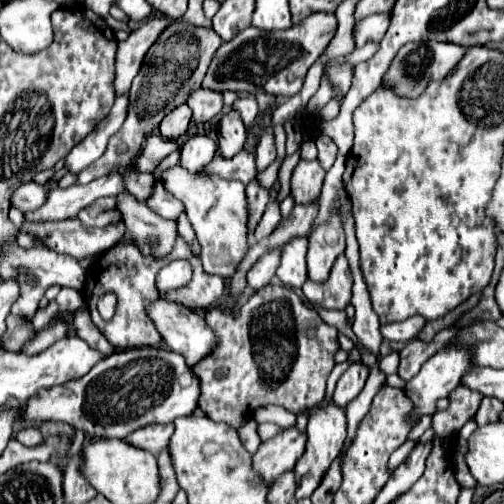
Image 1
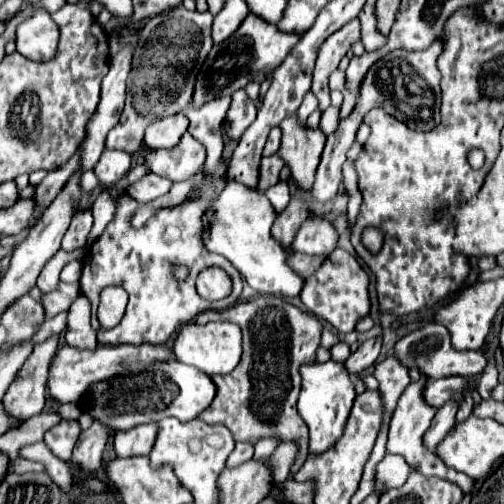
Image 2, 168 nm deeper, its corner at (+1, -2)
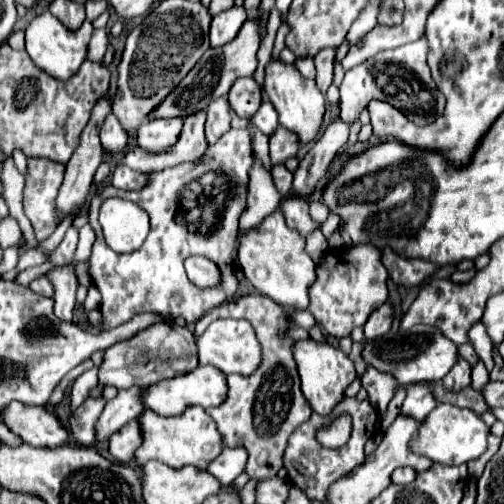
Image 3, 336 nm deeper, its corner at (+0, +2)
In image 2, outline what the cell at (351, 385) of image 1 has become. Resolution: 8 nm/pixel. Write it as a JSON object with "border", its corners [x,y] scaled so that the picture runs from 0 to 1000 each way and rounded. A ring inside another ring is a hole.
{"border":[[[740,671],[740,675],[724,675],[685,718],[685,730],[692,734],[696,746],[708,746],[712,738],[728,734],[732,726],[744,722],[748,706],[756,694],[756,671]]]}

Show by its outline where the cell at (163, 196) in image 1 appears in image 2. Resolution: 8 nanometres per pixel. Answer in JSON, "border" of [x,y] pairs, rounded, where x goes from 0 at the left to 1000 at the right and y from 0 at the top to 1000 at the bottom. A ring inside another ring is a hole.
{"border":[[[292,345],[292,349],[280,353],[276,361],[260,365],[260,369],[252,373],[252,381],[256,381],[256,389],[260,389],[264,397],[272,397],[272,401],[284,405],[284,401],[300,401],[300,397],[331,385],[335,373],[339,373],[339,357],[319,353],[319,349],[312,349],[312,345]]]}

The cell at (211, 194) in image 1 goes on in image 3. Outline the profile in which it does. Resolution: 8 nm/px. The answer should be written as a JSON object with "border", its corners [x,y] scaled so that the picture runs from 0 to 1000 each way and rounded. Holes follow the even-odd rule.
{"border":[[[548,417],[528,440],[520,440],[520,448],[512,448],[512,456],[500,456],[480,472],[472,516],[488,552],[516,583],[536,587],[567,611],[603,615],[611,611],[611,575],[627,560],[627,524],[611,508],[603,484],[603,472],[587,456],[575,456],[567,440],[560,440],[560,425]]]}

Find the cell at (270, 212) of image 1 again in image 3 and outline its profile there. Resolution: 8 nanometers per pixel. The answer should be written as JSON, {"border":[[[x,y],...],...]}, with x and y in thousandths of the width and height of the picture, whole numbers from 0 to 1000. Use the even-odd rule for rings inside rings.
{"border":[[[552,325],[540,333],[540,353],[544,353],[544,365],[552,369],[552,377],[563,385],[575,381],[579,373],[579,341],[563,329],[563,325]]]}

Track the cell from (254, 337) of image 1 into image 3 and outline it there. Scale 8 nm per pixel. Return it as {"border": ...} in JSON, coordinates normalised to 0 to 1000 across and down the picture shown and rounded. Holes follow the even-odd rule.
{"border":[[[488,583],[464,599],[429,607],[413,623],[405,623],[389,639],[385,655],[389,667],[401,663],[413,651],[413,643],[433,631],[492,635],[508,655],[512,679],[520,683],[524,714],[520,726],[496,750],[480,750],[472,742],[452,746],[452,766],[456,766],[452,790],[437,806],[413,810],[409,817],[433,841],[433,857],[440,861],[440,885],[448,889],[484,885],[492,893],[492,917],[484,937],[496,948],[504,952],[544,948],[560,929],[560,893],[567,889],[575,861],[619,821],[619,810],[595,774],[595,750],[587,738],[587,718],[579,710],[579,675],[567,667],[571,651],[567,611],[548,603],[532,587]]]}

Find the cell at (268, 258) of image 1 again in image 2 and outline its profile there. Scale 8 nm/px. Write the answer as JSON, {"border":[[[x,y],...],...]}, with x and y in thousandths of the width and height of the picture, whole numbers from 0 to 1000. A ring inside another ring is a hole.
{"border":[[[581,385],[569,413],[542,440],[542,452],[538,452],[542,472],[550,472],[550,480],[565,496],[577,496],[581,472],[585,472],[593,448],[601,444],[601,437],[609,433],[609,425],[613,425],[613,389],[609,385]]]}

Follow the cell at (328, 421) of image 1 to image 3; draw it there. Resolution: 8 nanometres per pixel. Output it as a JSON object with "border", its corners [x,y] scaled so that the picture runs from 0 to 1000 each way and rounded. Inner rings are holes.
{"border":[[[619,671],[583,679],[579,698],[591,722],[591,742],[599,754],[599,778],[607,794],[615,798],[619,813],[627,813],[631,821],[651,821],[663,810],[663,802],[671,802],[683,790],[683,774],[690,770],[690,762],[706,754],[698,714],[675,690],[651,679],[627,679]]]}

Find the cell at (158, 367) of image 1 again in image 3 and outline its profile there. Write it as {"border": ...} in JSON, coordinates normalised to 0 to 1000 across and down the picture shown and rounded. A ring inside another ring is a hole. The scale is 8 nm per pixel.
{"border":[[[393,726],[393,734],[385,734],[377,742],[361,742],[353,750],[337,750],[329,758],[294,766],[290,770],[290,806],[302,810],[306,817],[313,817],[317,825],[345,825],[345,821],[361,821],[361,813],[369,813],[377,806],[401,806],[401,810],[437,806],[448,794],[448,782],[452,782],[448,746],[437,734],[425,734],[421,726]]]}

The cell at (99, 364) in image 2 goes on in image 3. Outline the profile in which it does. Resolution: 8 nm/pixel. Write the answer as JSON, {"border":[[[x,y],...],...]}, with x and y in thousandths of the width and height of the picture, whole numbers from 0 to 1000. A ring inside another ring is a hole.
{"border":[[[306,643],[266,671],[238,679],[206,698],[198,726],[198,762],[230,766],[234,774],[258,766],[298,766],[317,754],[333,754],[357,742],[373,742],[393,730],[389,667],[361,643]]]}

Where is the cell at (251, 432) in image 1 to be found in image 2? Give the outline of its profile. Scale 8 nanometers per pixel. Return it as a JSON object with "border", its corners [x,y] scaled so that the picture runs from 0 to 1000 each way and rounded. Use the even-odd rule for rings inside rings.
{"border":[[[470,877],[466,893],[450,909],[450,925],[466,929],[466,925],[474,925],[474,921],[498,913],[498,909],[502,909],[502,881],[494,881],[494,877]]]}

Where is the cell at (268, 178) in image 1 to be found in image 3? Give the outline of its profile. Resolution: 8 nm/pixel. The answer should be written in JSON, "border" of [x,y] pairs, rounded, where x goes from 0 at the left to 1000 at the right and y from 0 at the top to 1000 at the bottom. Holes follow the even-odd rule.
{"border":[[[591,115],[587,119],[587,135],[595,139],[595,147],[603,151],[603,155],[623,155],[627,151],[627,135],[623,135],[623,119],[619,115]]]}

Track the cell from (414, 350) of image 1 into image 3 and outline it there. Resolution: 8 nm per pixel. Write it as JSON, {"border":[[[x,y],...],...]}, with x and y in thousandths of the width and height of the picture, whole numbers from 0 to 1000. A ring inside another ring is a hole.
{"border":[[[730,726],[726,738],[714,746],[714,754],[718,754],[718,770],[730,778],[734,802],[750,817],[762,817],[786,778],[790,758],[782,758],[782,750],[774,750],[774,742],[758,742],[758,738],[742,734],[742,726]]]}

